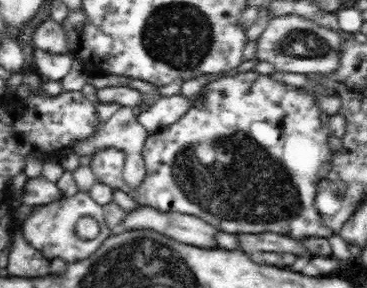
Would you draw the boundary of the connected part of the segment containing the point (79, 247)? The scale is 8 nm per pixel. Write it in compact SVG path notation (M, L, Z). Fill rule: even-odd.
M79 191L73 196L63 197L62 199L51 201L44 205L32 207L32 211L22 222L20 229L24 239L33 247L43 254L44 258L52 261L54 258L61 258L67 264L73 264L77 260L83 260L95 252L99 245L113 230L106 223L103 207L97 204L88 192ZM81 218L94 218L99 225L99 234L93 240L83 240L77 235L75 226L77 220Z

